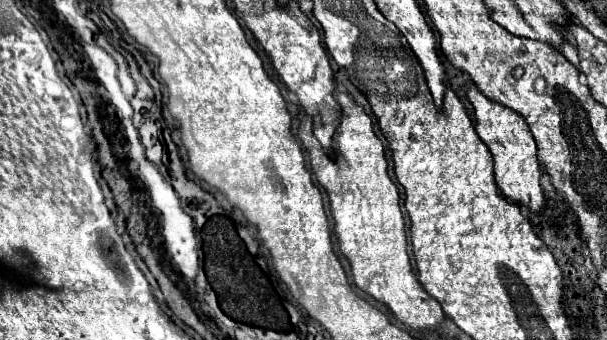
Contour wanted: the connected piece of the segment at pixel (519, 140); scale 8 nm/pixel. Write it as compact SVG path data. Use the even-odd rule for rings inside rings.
M475 84L469 86L467 96L475 108L475 132L493 156L493 164L495 164L493 172L495 172L495 182L499 186L499 192L513 204L527 206L531 212L541 214L545 208L545 198L539 186L541 168L537 160L537 146L523 116L485 98Z

